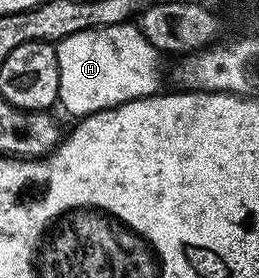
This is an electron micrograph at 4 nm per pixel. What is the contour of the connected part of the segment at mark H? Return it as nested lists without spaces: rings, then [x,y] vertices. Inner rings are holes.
[[[133,22],[74,33],[56,46],[60,85],[58,100],[74,117],[85,117],[132,100],[157,94],[160,53]]]

